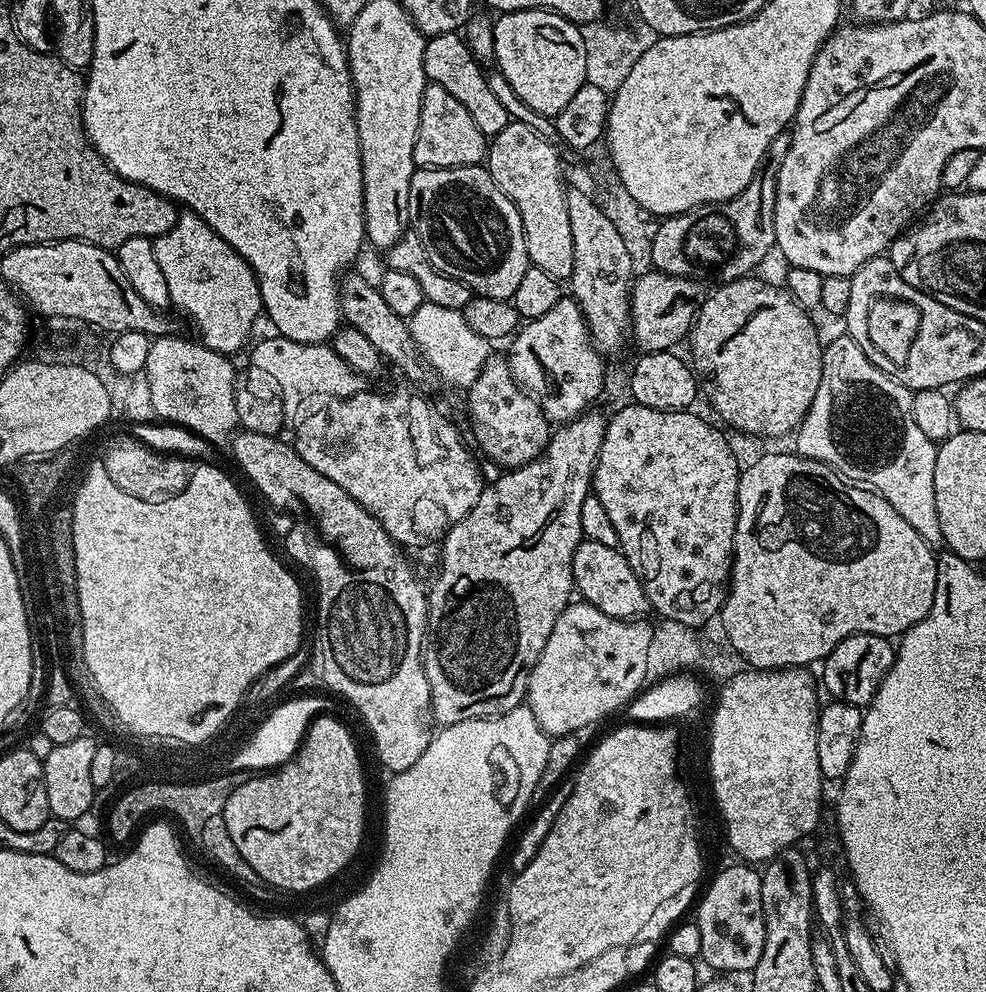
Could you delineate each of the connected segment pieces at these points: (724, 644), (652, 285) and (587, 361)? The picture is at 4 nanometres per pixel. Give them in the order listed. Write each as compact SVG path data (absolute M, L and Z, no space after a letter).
M707 617L702 624L704 636L707 640L702 640L701 636L693 628L686 627L684 623L674 622L673 619L659 619L652 627L649 653L646 654L646 682L659 682L667 676L688 672L700 666L717 681L724 681L740 673L749 671L749 664L737 651L733 644L729 642L725 634L725 624L720 617Z
M648 270L645 276L637 275L632 286L632 336L641 353L667 352L675 349L680 339L687 337L696 322L696 309L700 307L706 292L700 289L701 281L691 276L667 276L664 272Z
M562 298L551 310L546 310L546 314L542 314L542 318L527 321L511 337L511 344L512 349L506 352L506 359L512 371L512 377L529 396L539 397L541 395L540 368L552 379L552 384L556 387L556 393L553 394L552 400L546 400L546 398L540 400L540 408L549 421L567 422L573 420L575 416L582 415L583 412L589 411L595 405L592 403L599 398L600 391L604 388L604 364L606 364L606 360L592 345L592 336L588 333L588 323L584 321L582 310L577 306L575 300Z

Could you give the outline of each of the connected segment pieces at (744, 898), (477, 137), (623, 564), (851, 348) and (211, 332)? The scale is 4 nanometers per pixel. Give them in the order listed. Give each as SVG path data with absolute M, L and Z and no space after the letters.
M744 862L726 867L709 886L698 906L694 922L701 931L699 957L720 974L751 973L765 945L765 916L762 914L760 872Z
M425 83L418 118L418 134L414 138L414 162L417 168L461 168L467 164L480 164L485 156L486 137L482 130L478 130L474 118L470 118L466 106L462 106L462 102L458 102L458 98L451 96L447 90L442 90L442 86Z
M581 539L578 550L574 550L572 583L575 591L579 595L581 592L584 595L581 597L598 610L602 610L602 614L610 614L619 620L631 620L643 617L644 611L649 611L646 590L642 582L638 582L638 574L630 570L630 562L626 562L619 548L602 546L602 542Z
M847 334L828 342L824 347L822 379L810 410L794 433L795 451L799 455L829 464L846 480L859 482L880 493L934 550L944 548L942 526L938 526L938 510L934 506L934 462L937 445L917 426L913 412L913 393L888 376L864 354Z
M187 210L181 211L176 217L176 225L166 234L155 237L155 239L152 240L152 245L154 246L154 255L158 257L158 266L161 267L162 275L166 278L166 287L170 290L170 298L172 299L171 307L173 309L177 308L177 310L180 311L194 327L196 327L197 334L195 333L195 335L198 337L199 342L204 344L210 350L225 354L233 354L232 352L238 351L244 343L247 345L249 343L248 335L251 334L252 327L256 324L256 319L258 319L259 316L262 316L262 309L264 306L262 298L260 297L260 291L258 290L256 275L248 263L245 262L245 260L242 259L242 257L240 257L240 255L238 255L238 253L233 250L225 240L218 238L216 231L214 231L214 229L211 228L202 217Z

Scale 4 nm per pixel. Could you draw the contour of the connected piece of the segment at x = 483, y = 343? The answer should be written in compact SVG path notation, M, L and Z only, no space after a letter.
M424 303L407 321L410 335L416 343L419 355L427 361L429 369L436 372L448 384L467 390L478 378L482 366L490 355L490 342L475 330L470 330L463 311L450 310L447 306Z

